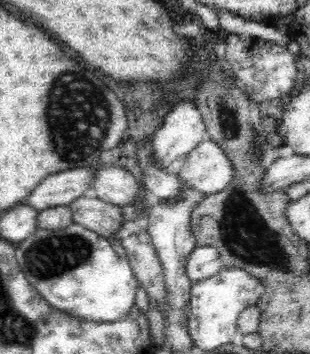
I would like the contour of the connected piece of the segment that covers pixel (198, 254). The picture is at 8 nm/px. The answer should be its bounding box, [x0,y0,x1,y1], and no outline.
[187,246,225,284]

